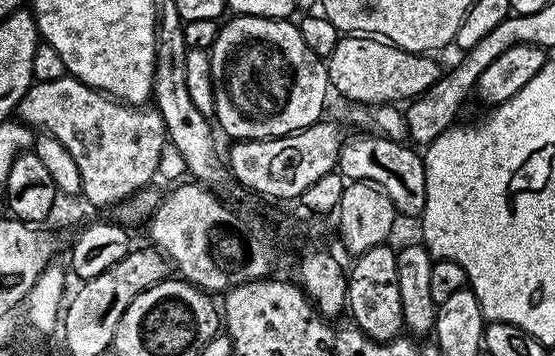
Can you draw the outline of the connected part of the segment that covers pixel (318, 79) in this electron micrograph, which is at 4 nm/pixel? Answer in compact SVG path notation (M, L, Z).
M237 16L231 17L232 21L227 25L226 23L221 27L218 38L212 43L210 55L212 57L212 79L228 87L228 96L232 99L232 104L224 104L224 102L217 103L216 115L214 117L215 123L225 132L226 135L232 136L233 141L238 140L269 140L271 136L285 136L291 132L297 132L303 128L309 128L310 125L317 123L325 115L324 99L327 98L328 92L330 96L330 85L328 82L328 66L323 59L320 60L312 53L310 45L304 41L304 36L298 29L292 25L291 19L287 20L271 20L265 16Z

